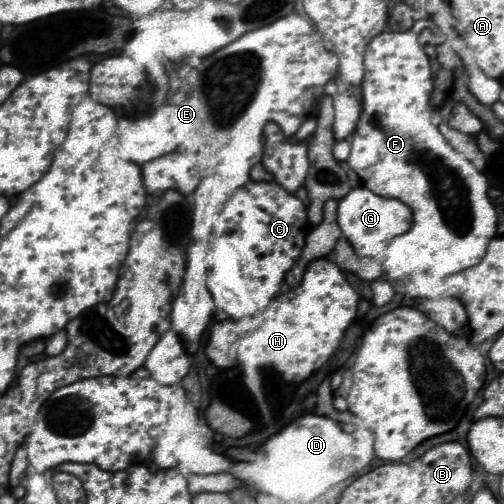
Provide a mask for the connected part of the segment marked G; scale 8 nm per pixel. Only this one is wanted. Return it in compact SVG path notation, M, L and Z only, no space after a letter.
M360 186L350 190L350 194L338 202L337 223L358 256L378 256L396 236L410 230L412 210L400 200L380 198L368 188Z

